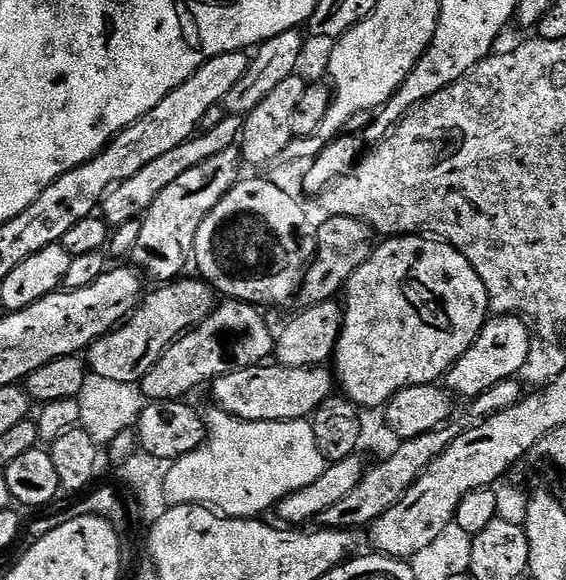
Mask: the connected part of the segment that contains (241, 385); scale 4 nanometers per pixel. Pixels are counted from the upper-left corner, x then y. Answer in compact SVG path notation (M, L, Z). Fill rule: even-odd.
M261 365L226 373L212 380L210 390L216 402L213 404L241 423L289 423L295 419L307 420L334 395L334 375L324 367Z

